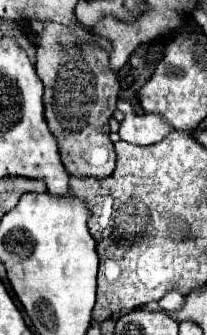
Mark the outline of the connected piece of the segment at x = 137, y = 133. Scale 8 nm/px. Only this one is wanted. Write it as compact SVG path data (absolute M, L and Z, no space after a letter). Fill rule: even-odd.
M119 102L119 110L125 112L125 120L121 122L119 136L125 142L149 146L159 142L169 134L169 122L165 122L159 114L133 114L133 110L127 108L127 104Z

